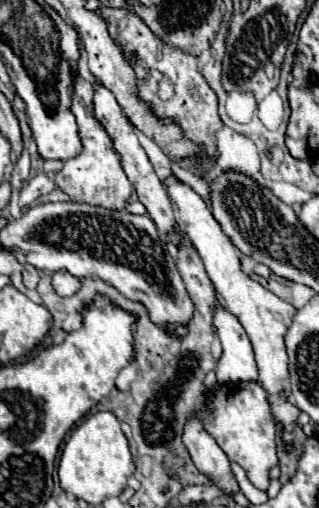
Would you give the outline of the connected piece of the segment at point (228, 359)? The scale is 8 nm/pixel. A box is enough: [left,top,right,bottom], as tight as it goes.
[213,306,257,382]

